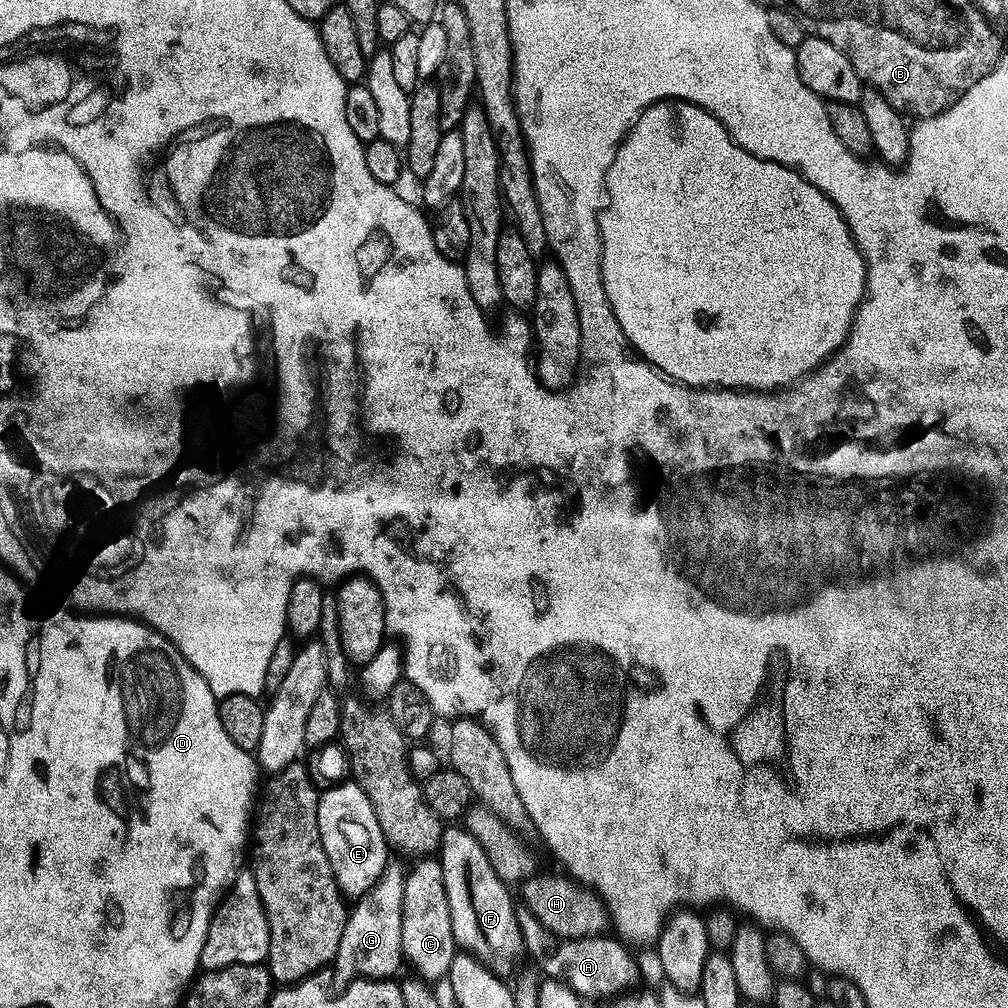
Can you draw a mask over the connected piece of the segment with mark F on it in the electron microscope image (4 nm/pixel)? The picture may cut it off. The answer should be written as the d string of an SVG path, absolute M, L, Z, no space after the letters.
M462 826L444 829L438 859L446 882L446 898L450 898L450 918L454 918L457 949L473 956L501 978L517 975L520 959L525 959L524 939L516 917L517 901L512 901L509 885L494 874L486 850Z

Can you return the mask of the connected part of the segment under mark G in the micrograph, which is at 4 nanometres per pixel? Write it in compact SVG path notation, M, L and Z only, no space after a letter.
M396 862L389 863L388 869L382 874L382 878L377 884L371 888L365 896L359 897L355 901L354 907L351 909L348 917L348 925L346 926L346 934L342 934L342 946L338 946L338 958L334 965L334 972L344 979L344 982L351 982L353 980L392 980L400 972L400 967L405 967L406 961L404 958L404 951L402 950L402 906L404 905L404 895L406 894L406 872L405 869L400 869Z

